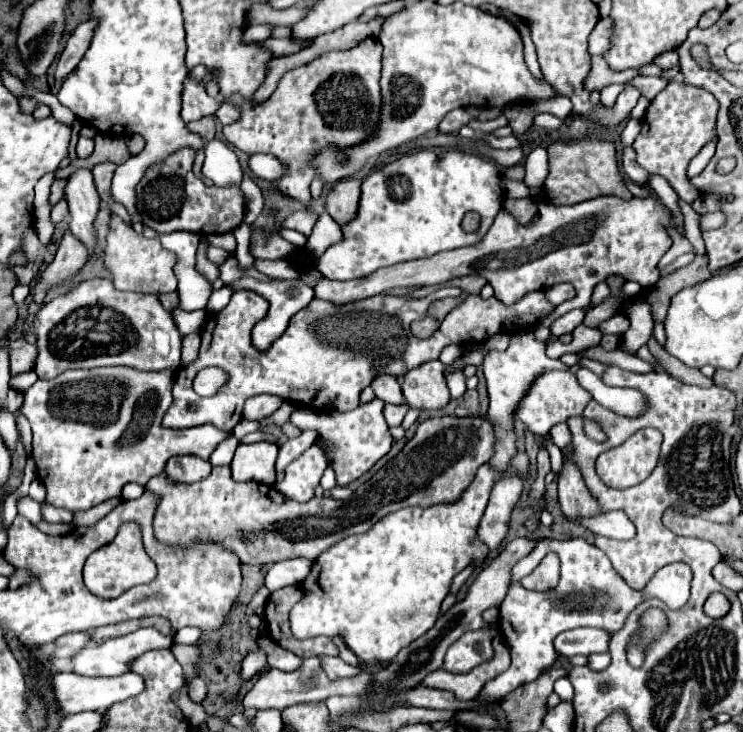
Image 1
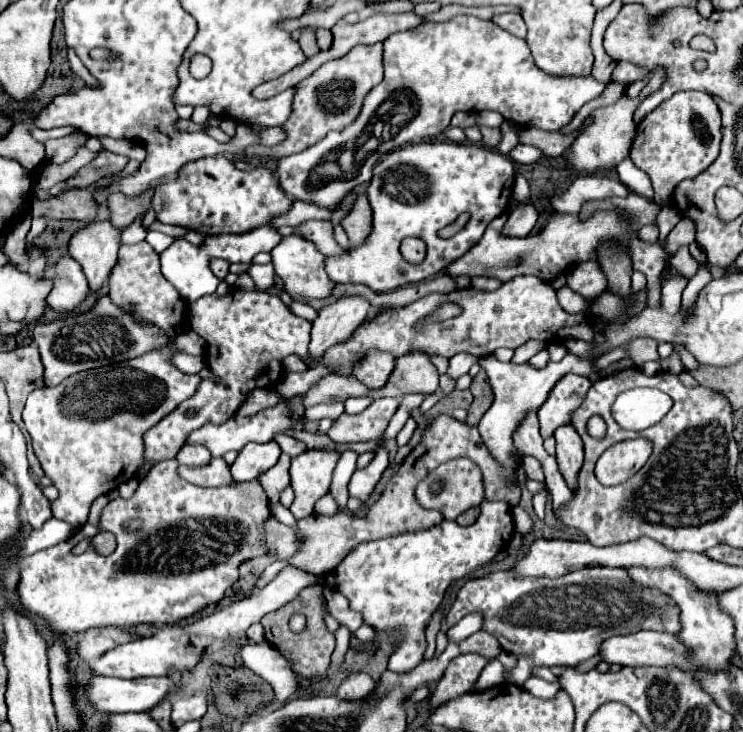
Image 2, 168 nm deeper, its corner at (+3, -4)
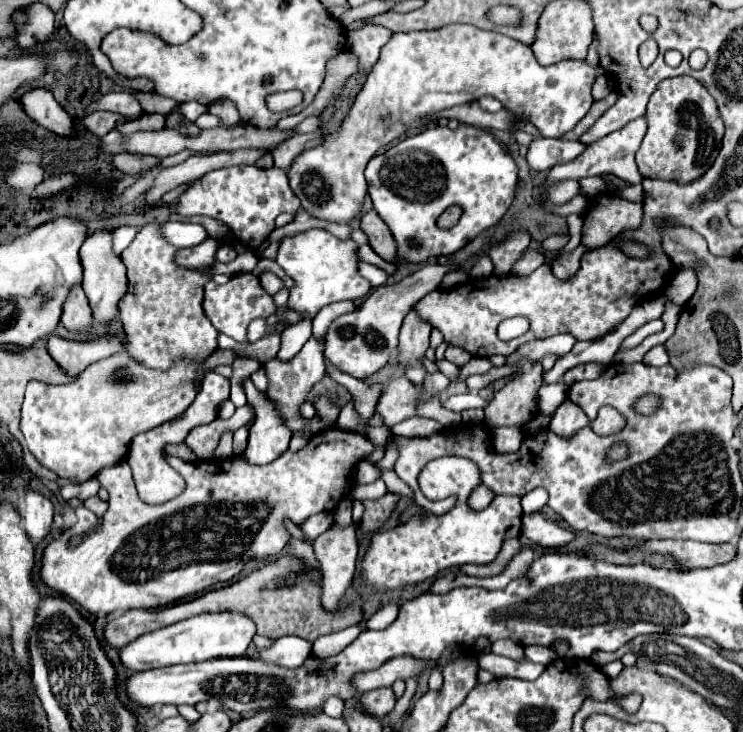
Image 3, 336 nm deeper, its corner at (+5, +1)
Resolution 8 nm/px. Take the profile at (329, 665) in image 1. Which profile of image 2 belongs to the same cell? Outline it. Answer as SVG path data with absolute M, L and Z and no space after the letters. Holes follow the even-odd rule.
M352 674L348 680L344 680L338 688L338 696L348 702L364 700L368 698L376 688L376 682L368 674Z

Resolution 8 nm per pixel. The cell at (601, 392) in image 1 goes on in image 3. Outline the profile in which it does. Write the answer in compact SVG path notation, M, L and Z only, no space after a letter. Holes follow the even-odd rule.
M648 393L648 395L640 397L640 401L636 401L636 405L634 405L636 413L640 413L640 415L654 413L658 407L660 407L660 397L656 397L654 393Z

